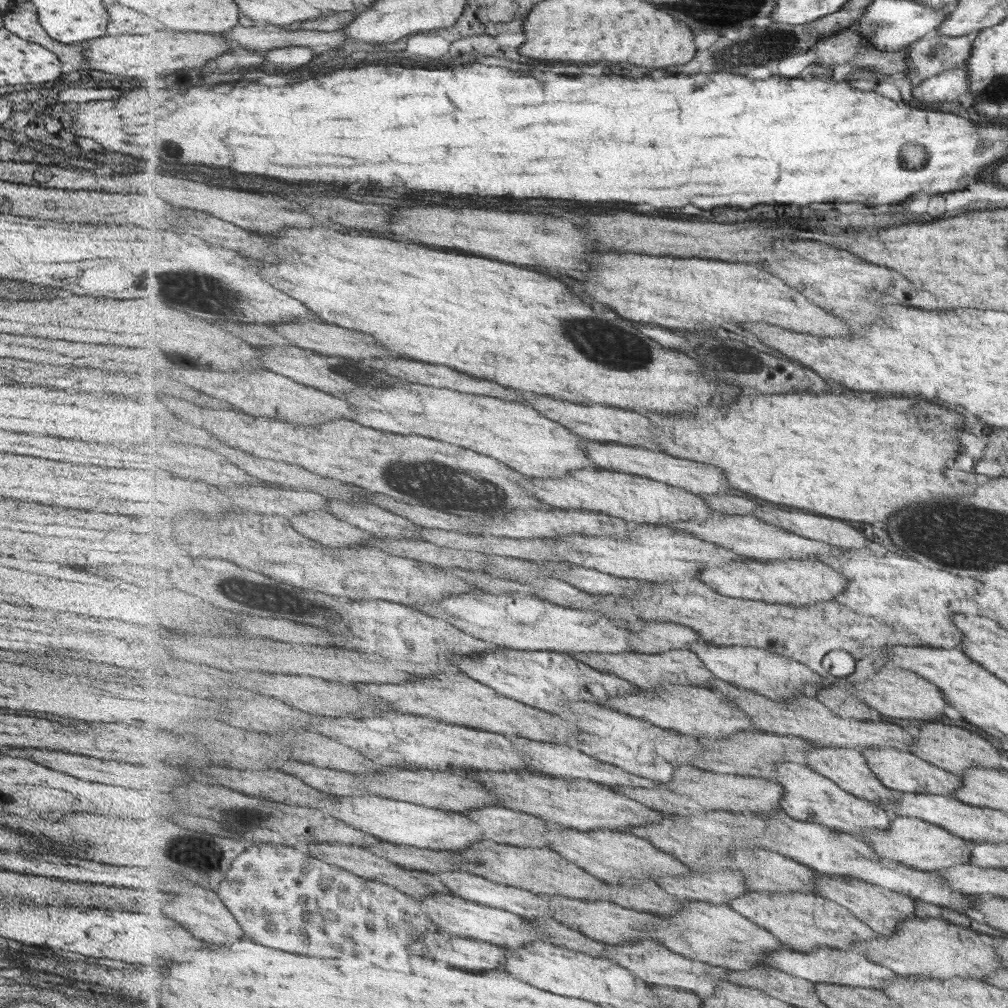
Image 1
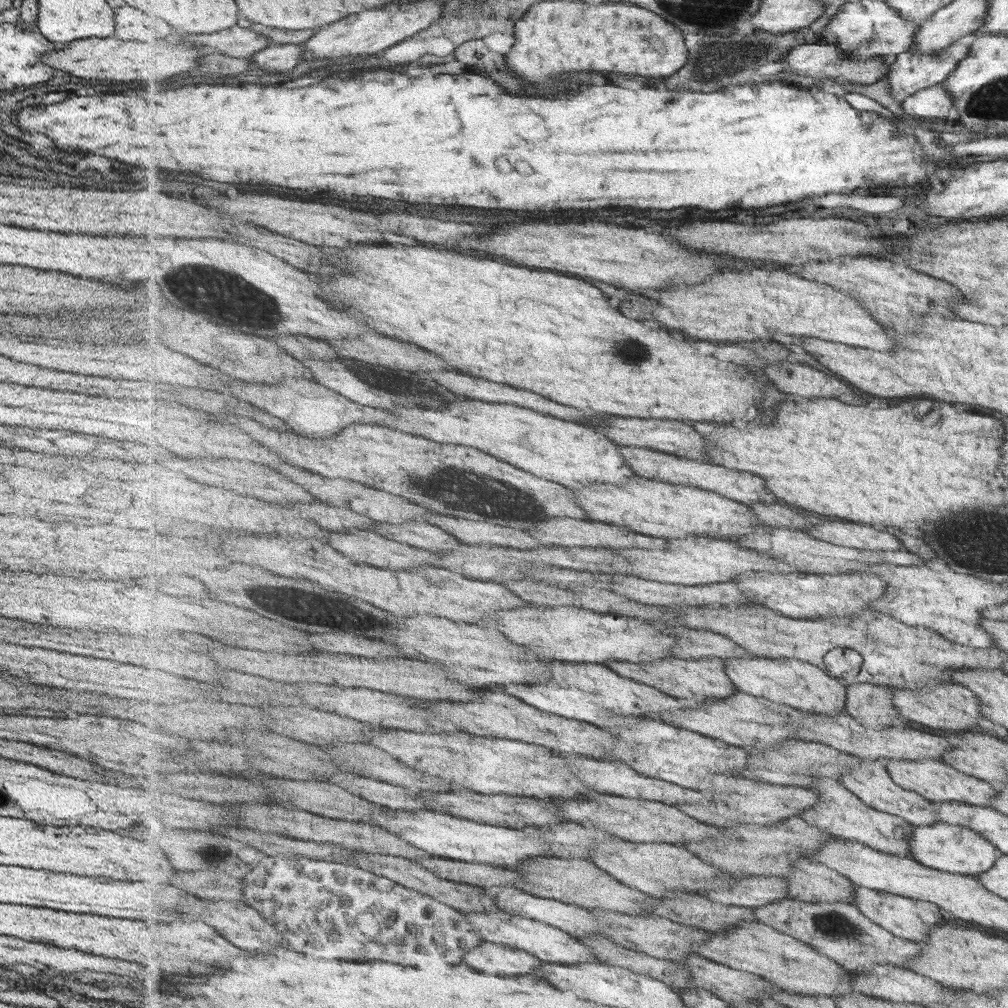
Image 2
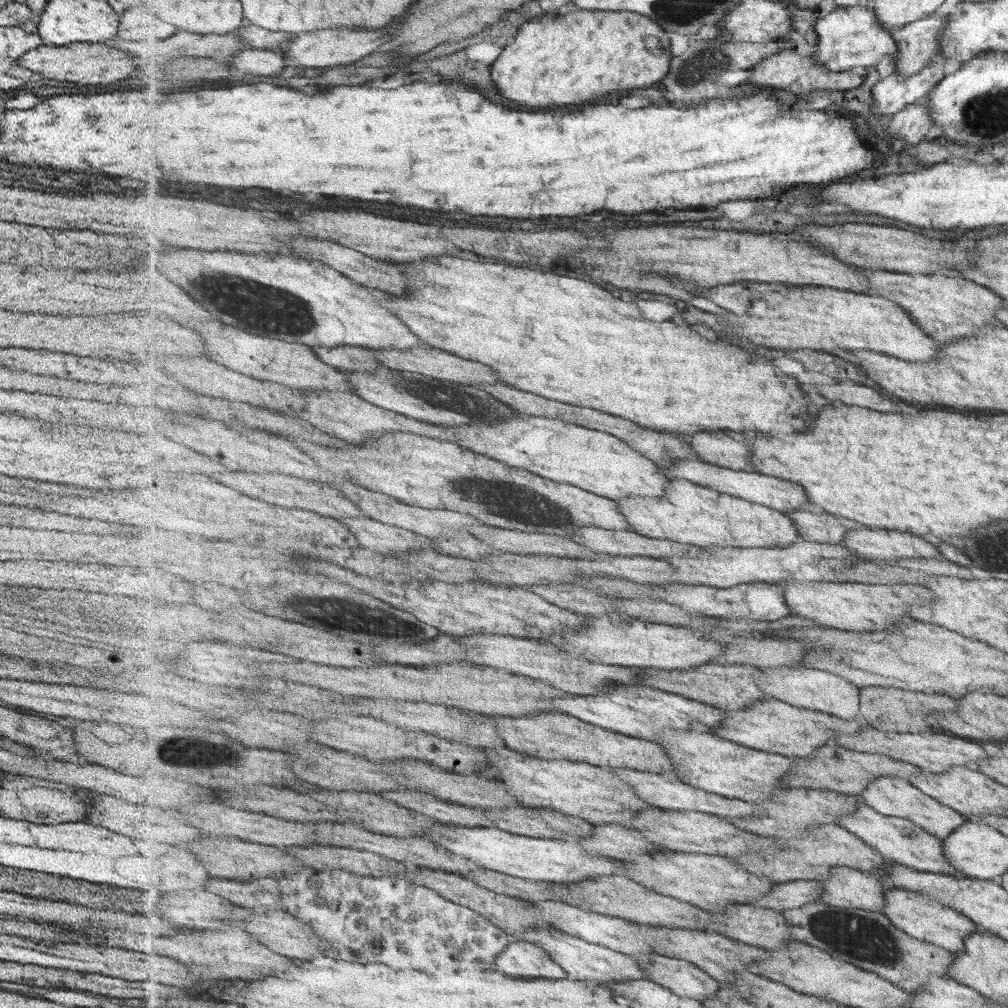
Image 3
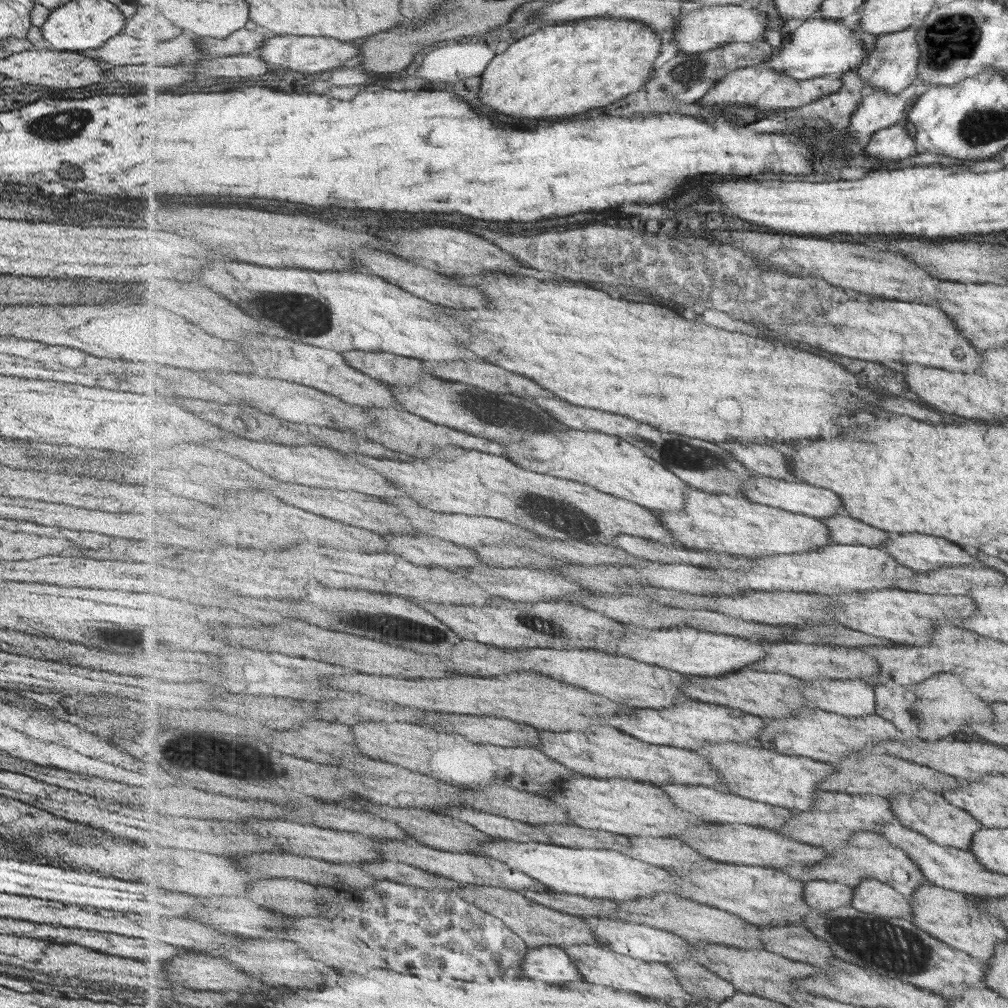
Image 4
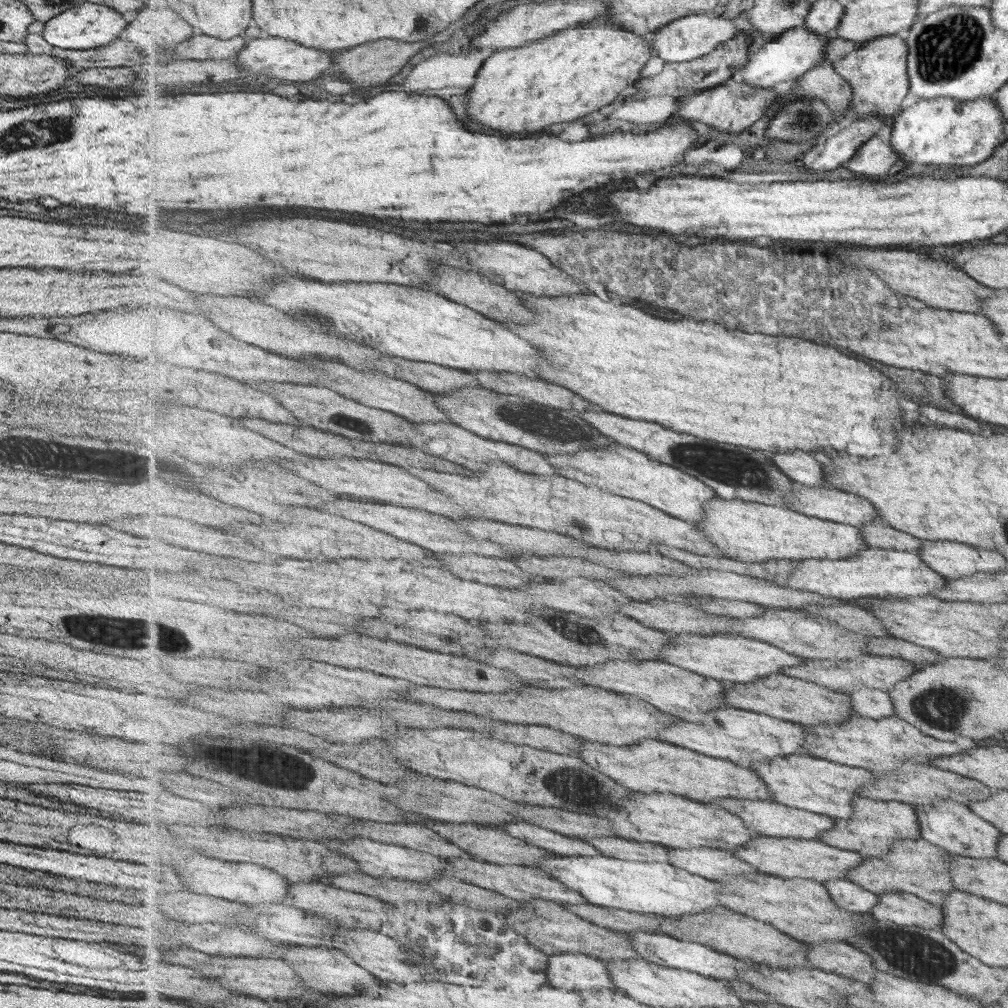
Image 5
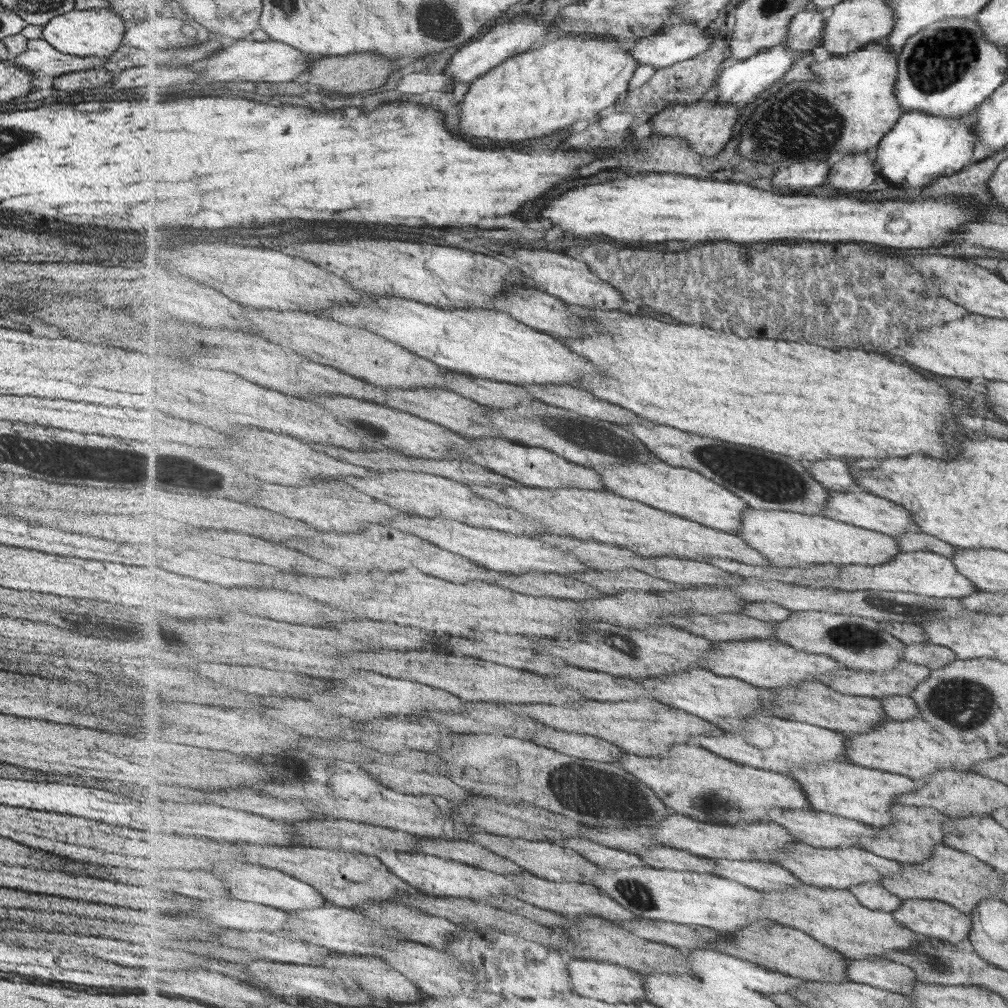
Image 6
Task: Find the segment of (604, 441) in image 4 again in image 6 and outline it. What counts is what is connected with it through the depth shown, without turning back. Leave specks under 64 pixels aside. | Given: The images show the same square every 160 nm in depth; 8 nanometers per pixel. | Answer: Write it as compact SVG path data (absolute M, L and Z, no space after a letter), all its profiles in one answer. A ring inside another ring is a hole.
M659 458L650 459L646 463L622 461L607 466L595 466L593 469L601 475L606 490L613 494L734 535L740 533L743 513L750 508L743 498L739 498L719 483L705 478L700 472L671 466L665 461L659 461Z

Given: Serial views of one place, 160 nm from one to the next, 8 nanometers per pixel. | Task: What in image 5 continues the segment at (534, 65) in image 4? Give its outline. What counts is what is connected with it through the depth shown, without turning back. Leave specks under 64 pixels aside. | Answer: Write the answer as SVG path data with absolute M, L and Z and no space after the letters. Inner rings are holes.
M608 22L599 28L559 31L530 46L494 52L481 66L469 93L469 116L507 134L531 134L553 124L579 120L617 100L639 80L654 55L640 34Z

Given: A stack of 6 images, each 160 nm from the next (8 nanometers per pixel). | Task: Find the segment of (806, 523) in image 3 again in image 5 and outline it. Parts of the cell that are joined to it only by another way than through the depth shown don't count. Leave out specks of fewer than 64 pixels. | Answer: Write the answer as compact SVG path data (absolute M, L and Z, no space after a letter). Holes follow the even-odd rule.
M880 520L867 523L859 530L862 530L865 542L869 544L870 548L912 551L916 553L921 551L923 545L925 545L924 539L905 531L899 532Z

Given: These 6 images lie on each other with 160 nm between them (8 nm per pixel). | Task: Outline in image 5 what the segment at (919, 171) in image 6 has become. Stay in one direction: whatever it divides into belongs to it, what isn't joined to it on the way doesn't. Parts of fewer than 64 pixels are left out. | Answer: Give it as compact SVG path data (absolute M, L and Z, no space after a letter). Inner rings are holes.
M992 95L982 96L977 100L957 100L946 96L917 99L913 105L895 116L890 137L891 146L900 154L903 165L922 164L925 172L933 172L938 168L951 170L961 166L971 167L985 162L991 156L993 149L1001 144L998 139L1003 134L1004 124Z

